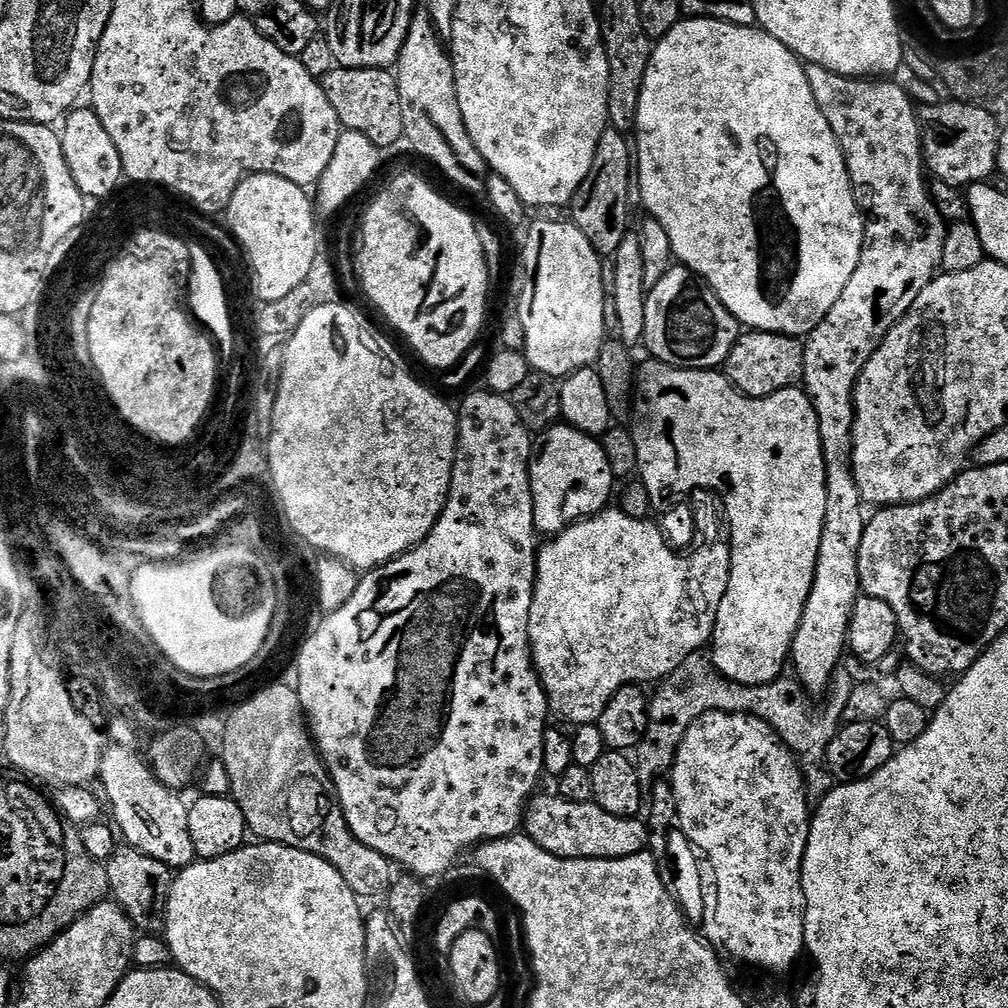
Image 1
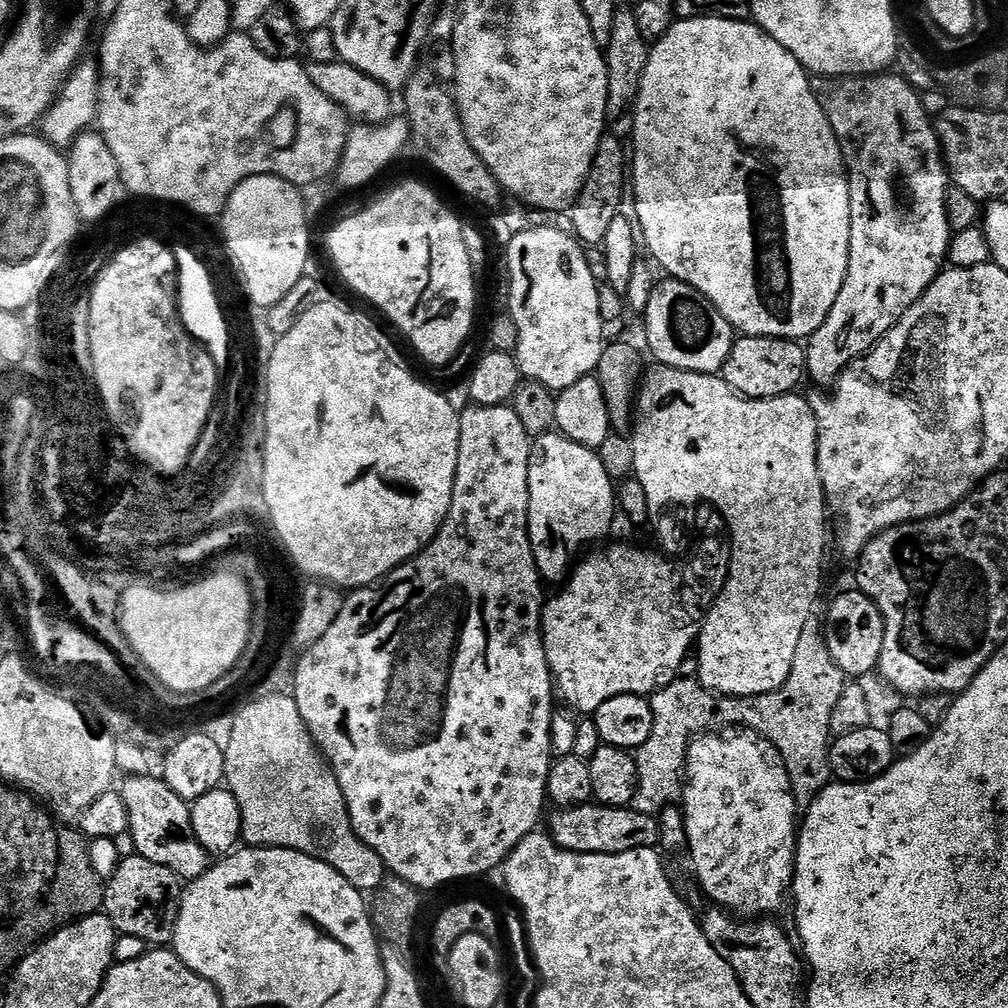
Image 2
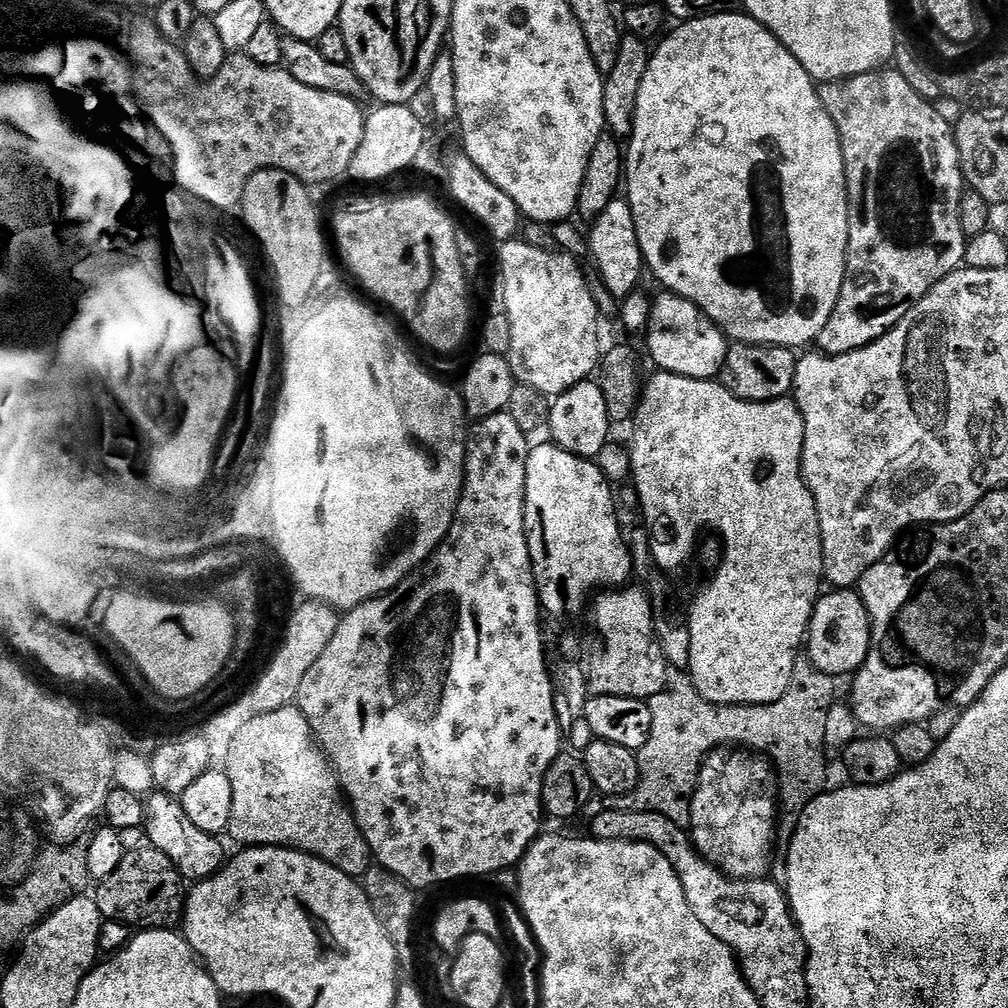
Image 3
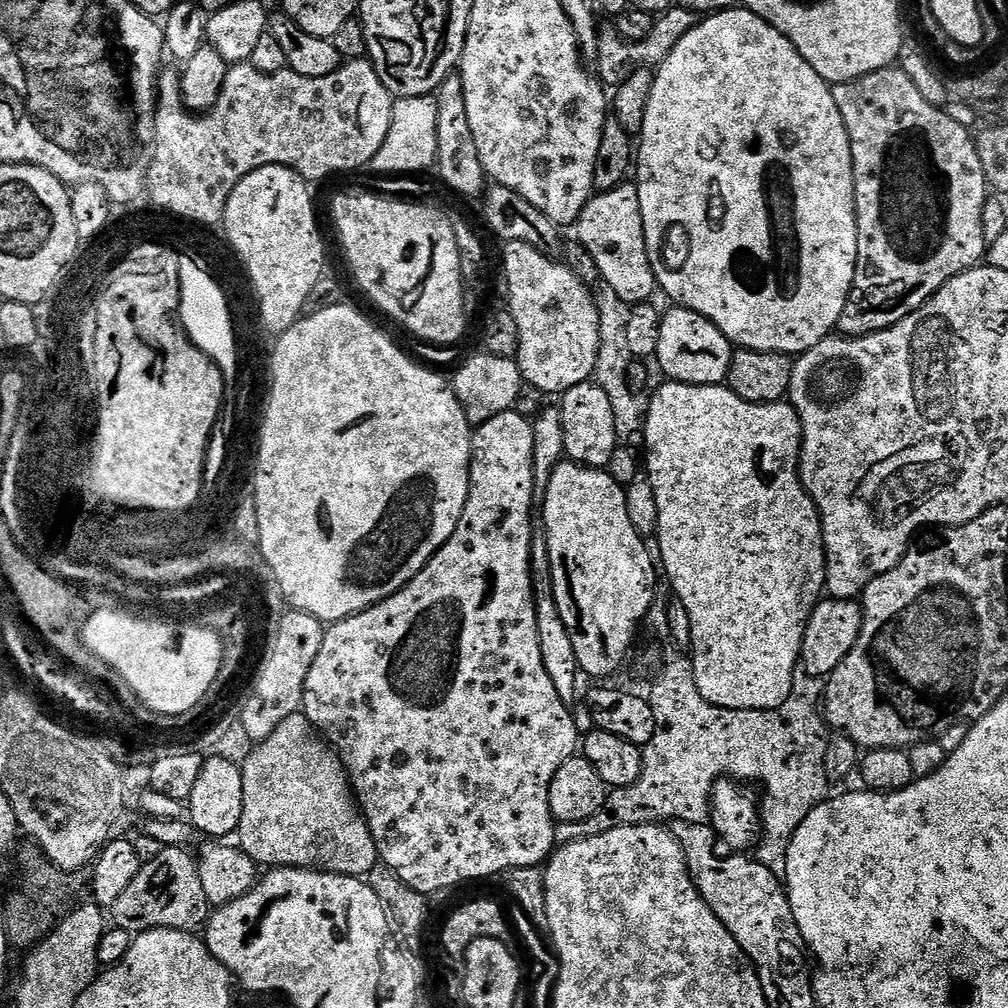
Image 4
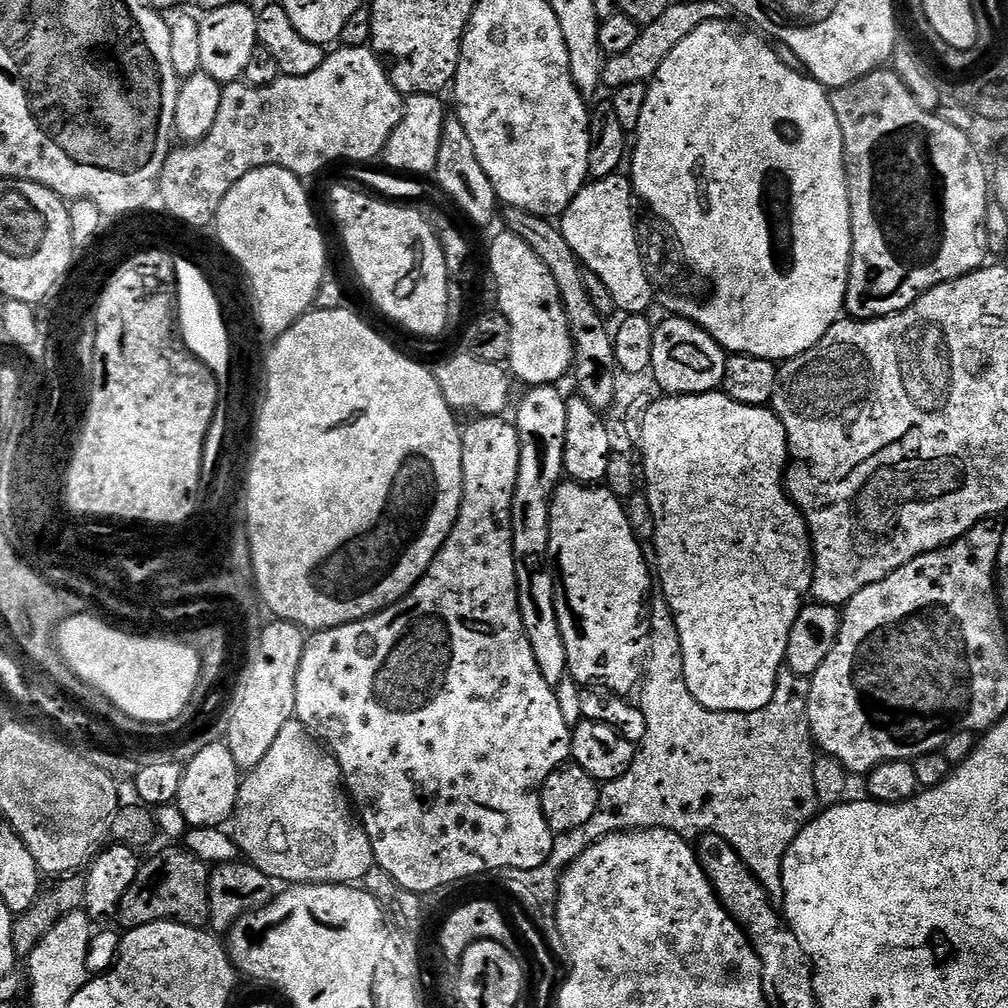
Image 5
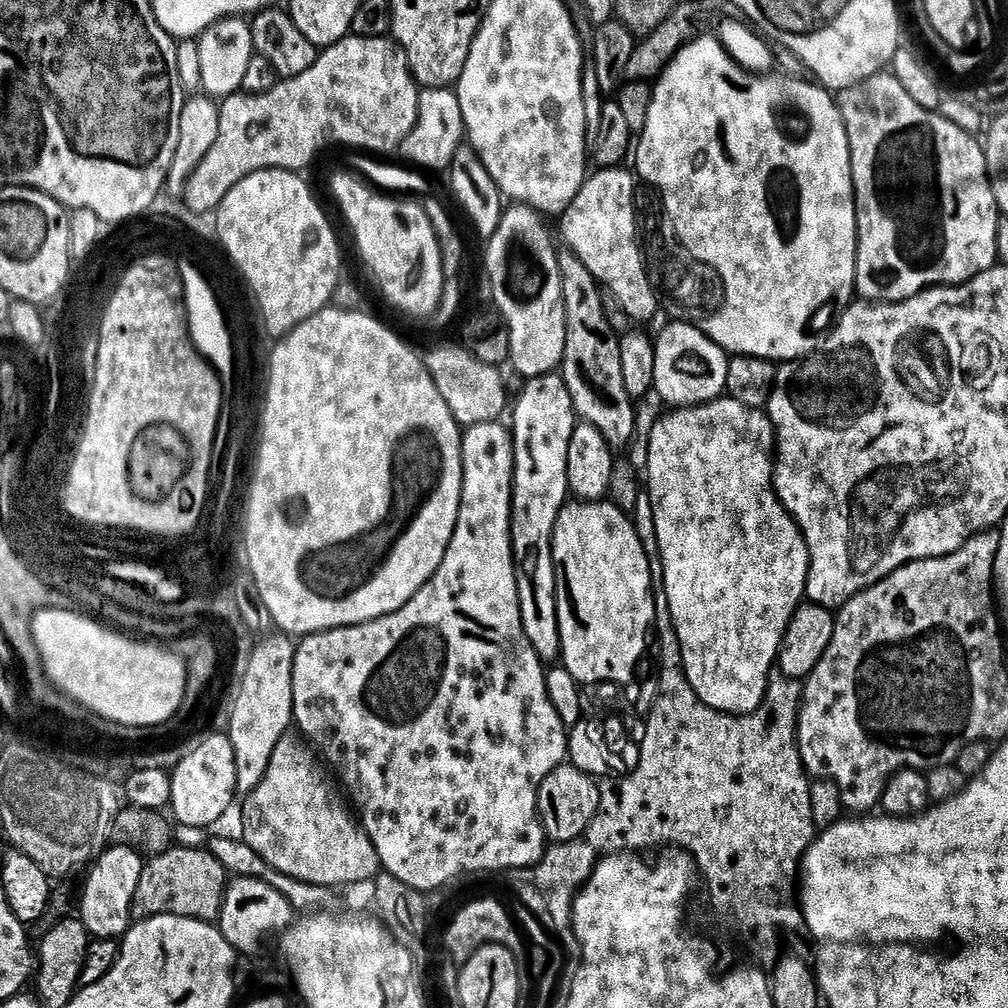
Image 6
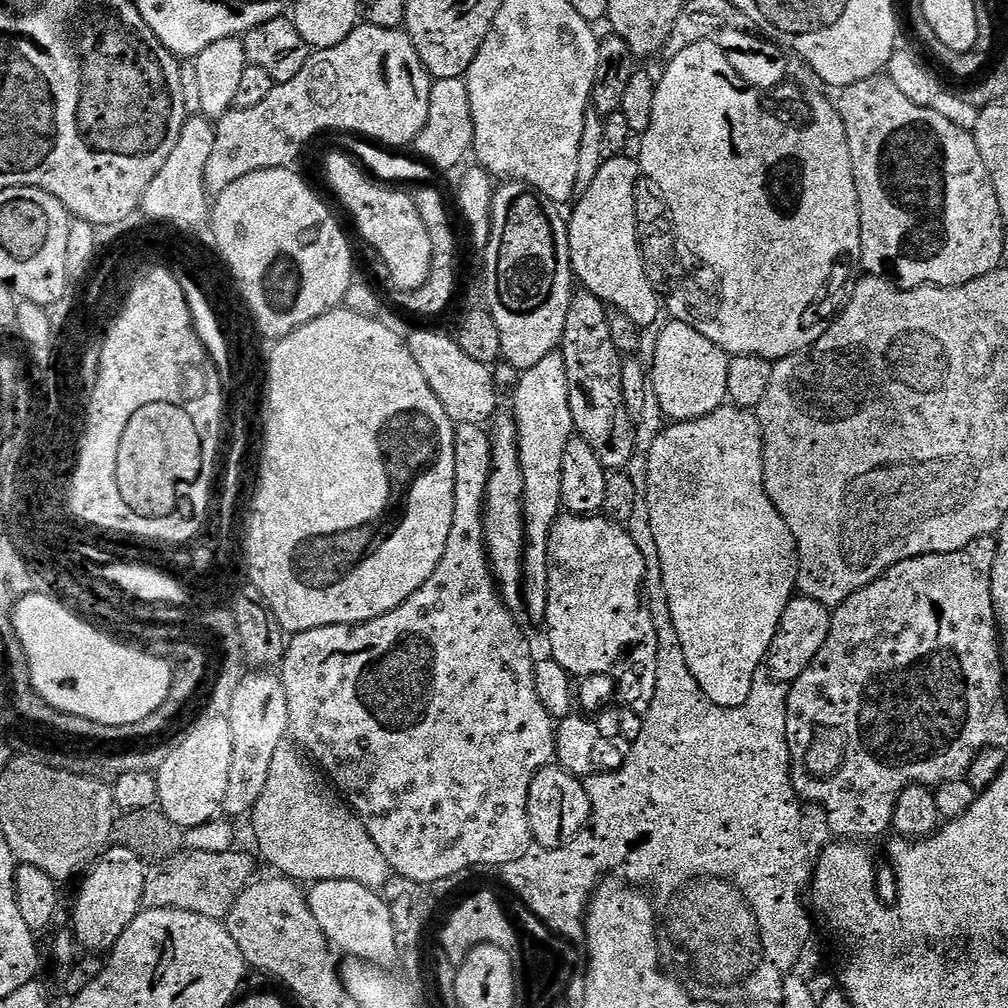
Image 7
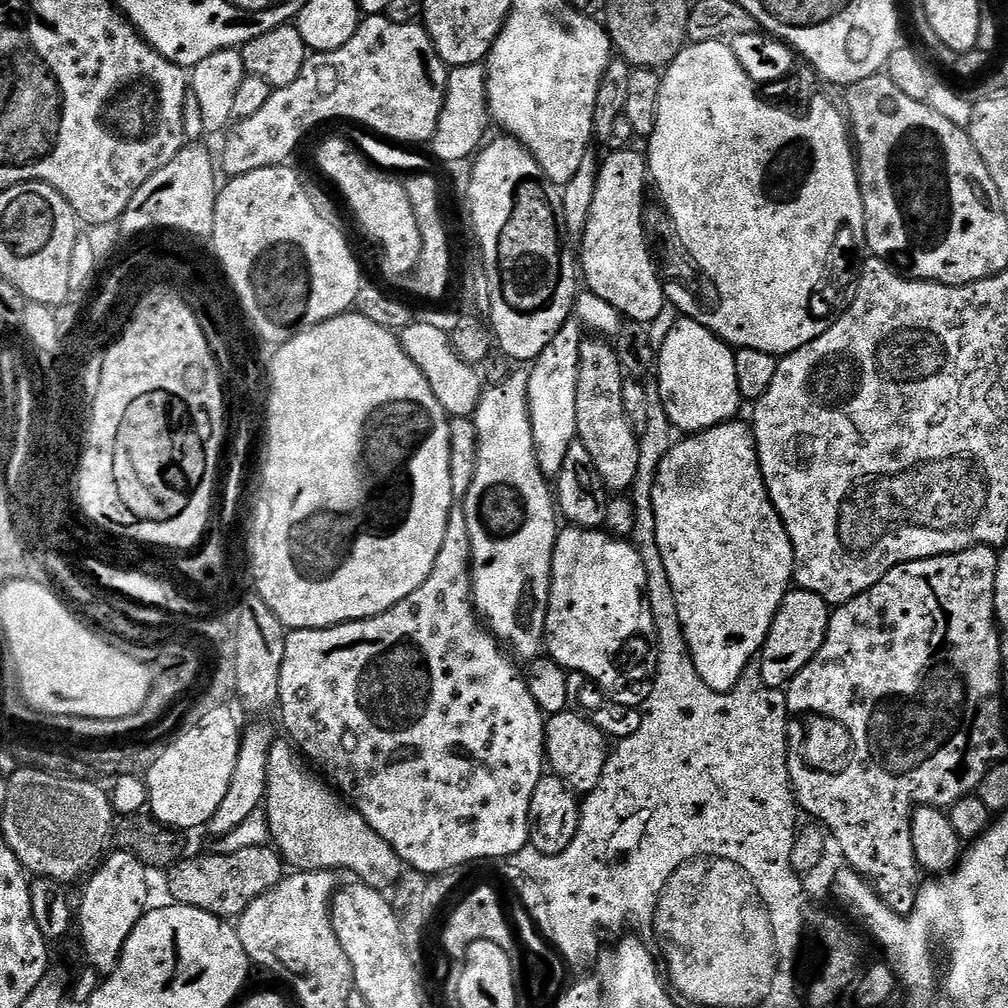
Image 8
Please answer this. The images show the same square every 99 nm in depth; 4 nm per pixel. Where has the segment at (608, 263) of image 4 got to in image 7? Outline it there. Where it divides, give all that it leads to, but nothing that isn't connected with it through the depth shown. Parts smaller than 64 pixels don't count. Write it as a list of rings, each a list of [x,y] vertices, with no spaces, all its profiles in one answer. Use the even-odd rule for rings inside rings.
[[[616,154],[605,159],[590,190],[579,193],[575,201],[576,209],[572,216],[570,212],[567,222],[575,279],[579,283],[581,280],[584,283],[581,285],[604,301],[609,309],[621,311],[639,329],[647,330],[656,319],[661,319],[662,297],[653,277],[652,280],[648,277],[649,269],[646,267],[646,256],[638,233],[636,183],[641,178],[639,163],[633,157],[631,160],[628,154]]]

